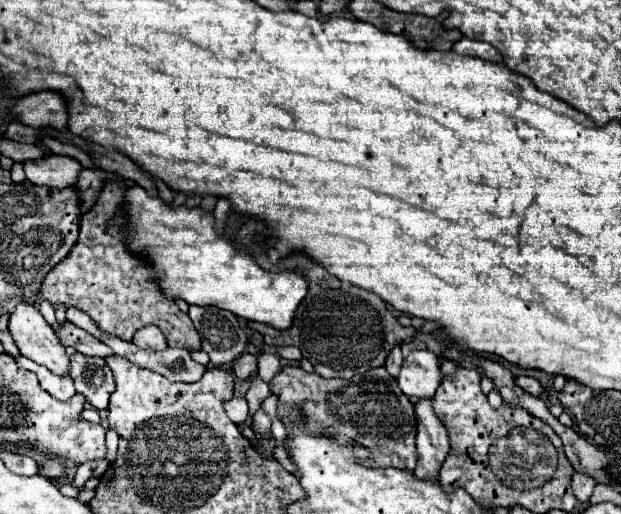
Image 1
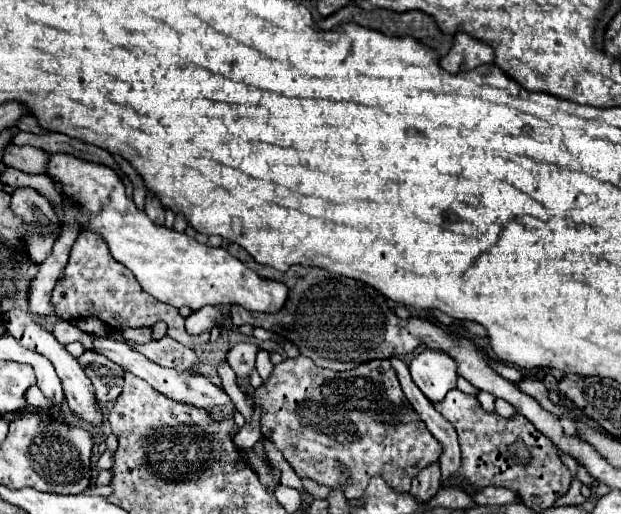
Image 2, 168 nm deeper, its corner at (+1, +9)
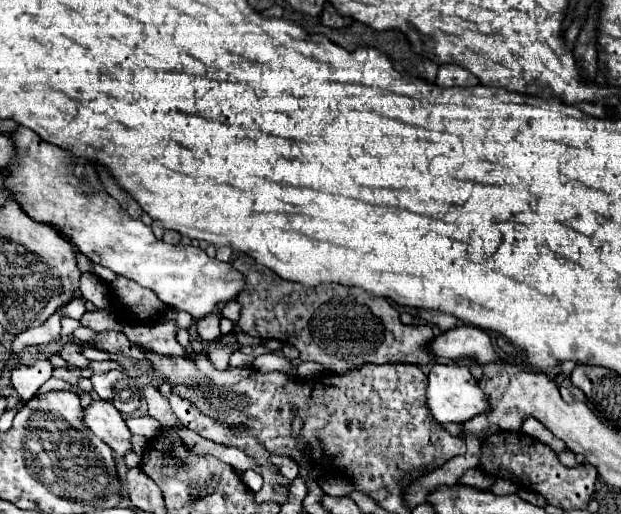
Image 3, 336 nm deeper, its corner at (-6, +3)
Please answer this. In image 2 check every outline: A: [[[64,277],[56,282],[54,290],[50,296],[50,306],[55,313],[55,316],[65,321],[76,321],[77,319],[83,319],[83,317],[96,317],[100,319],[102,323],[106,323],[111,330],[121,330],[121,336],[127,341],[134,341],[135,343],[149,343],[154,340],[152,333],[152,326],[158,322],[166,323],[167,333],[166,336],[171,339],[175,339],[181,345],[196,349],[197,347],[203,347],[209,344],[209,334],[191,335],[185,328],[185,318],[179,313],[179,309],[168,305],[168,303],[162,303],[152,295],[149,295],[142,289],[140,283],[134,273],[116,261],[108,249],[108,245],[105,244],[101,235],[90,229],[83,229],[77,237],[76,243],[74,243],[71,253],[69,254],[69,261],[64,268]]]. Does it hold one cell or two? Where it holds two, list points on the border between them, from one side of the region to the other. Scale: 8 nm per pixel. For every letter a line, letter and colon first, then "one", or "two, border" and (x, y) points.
A: two, border (151, 326), (132, 326), (120, 329)

